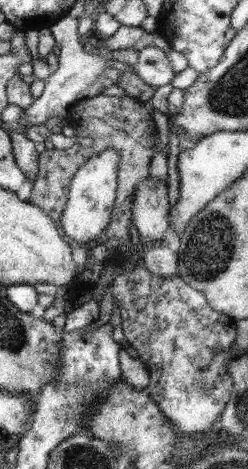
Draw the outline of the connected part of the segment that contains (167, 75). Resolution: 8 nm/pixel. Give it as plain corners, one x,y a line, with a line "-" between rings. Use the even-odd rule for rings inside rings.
148,46
138,52
138,63
133,65
144,83
155,88
168,85
176,75
164,50

